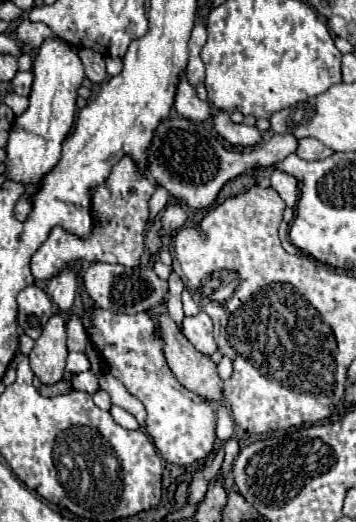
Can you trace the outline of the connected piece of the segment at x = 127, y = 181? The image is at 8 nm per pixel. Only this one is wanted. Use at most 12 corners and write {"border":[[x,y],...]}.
{"border":[[129,156],[93,192],[87,240],[53,228],[35,280],[77,260],[139,266],[155,186]]}

